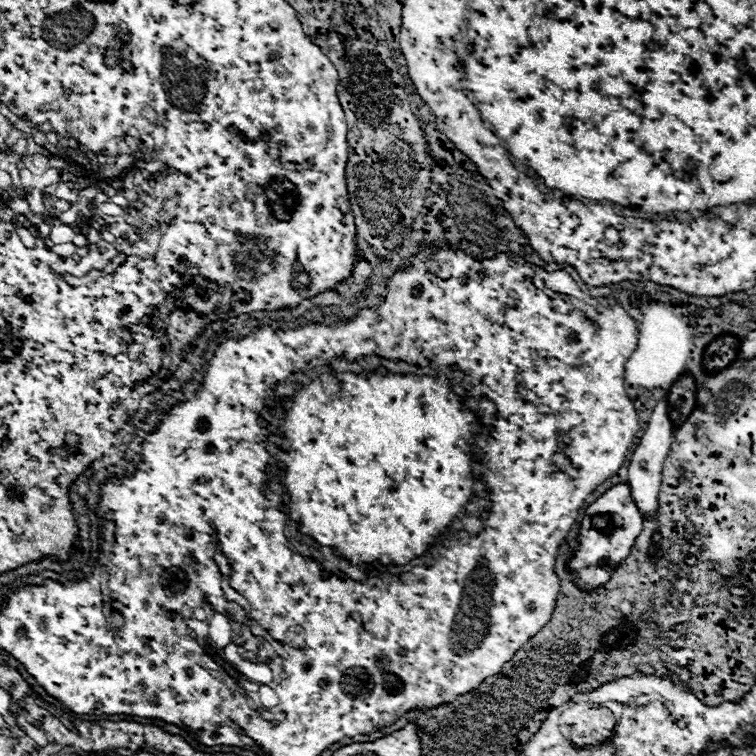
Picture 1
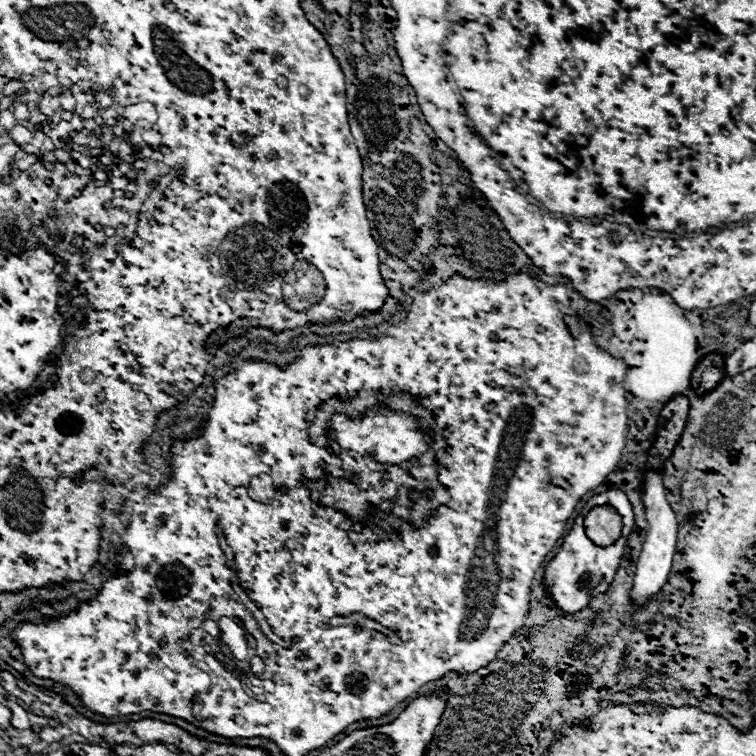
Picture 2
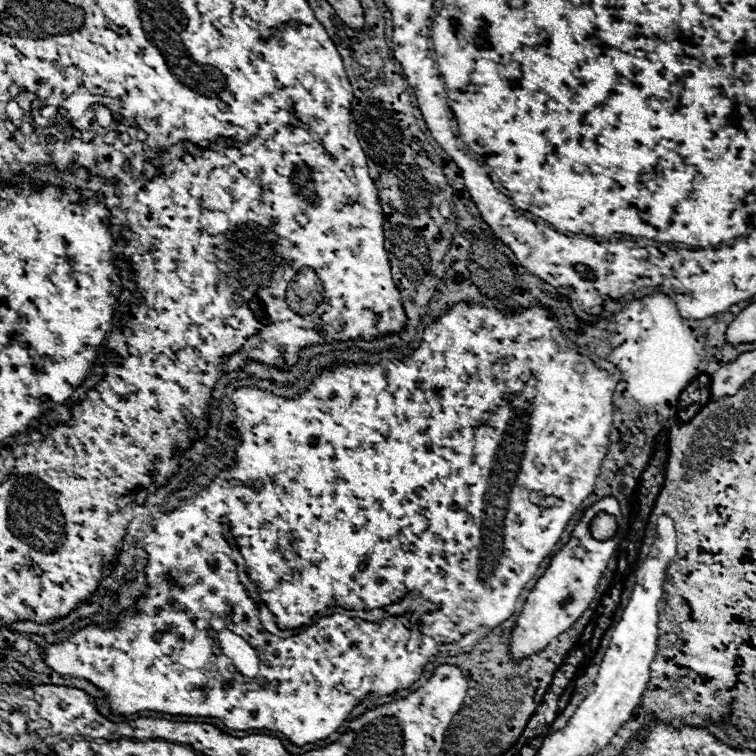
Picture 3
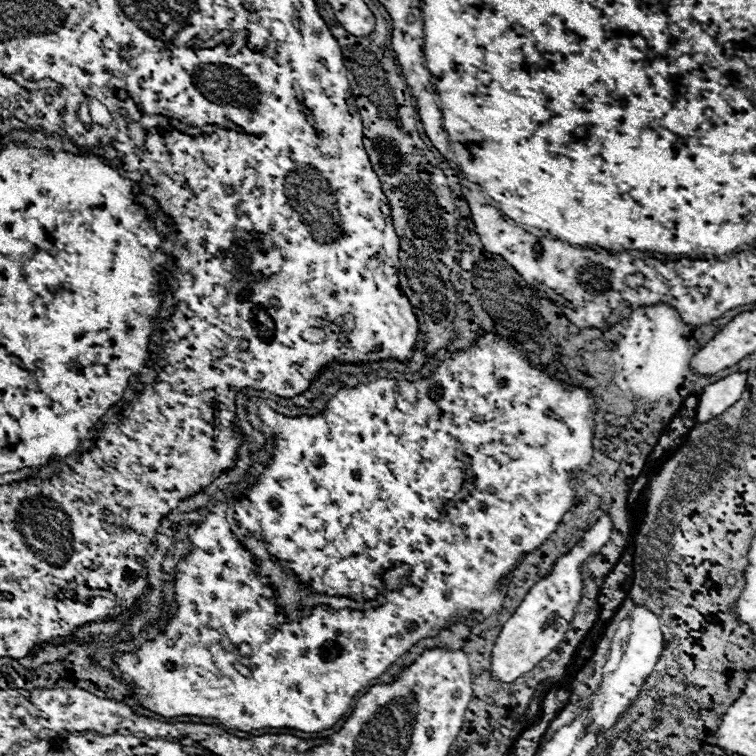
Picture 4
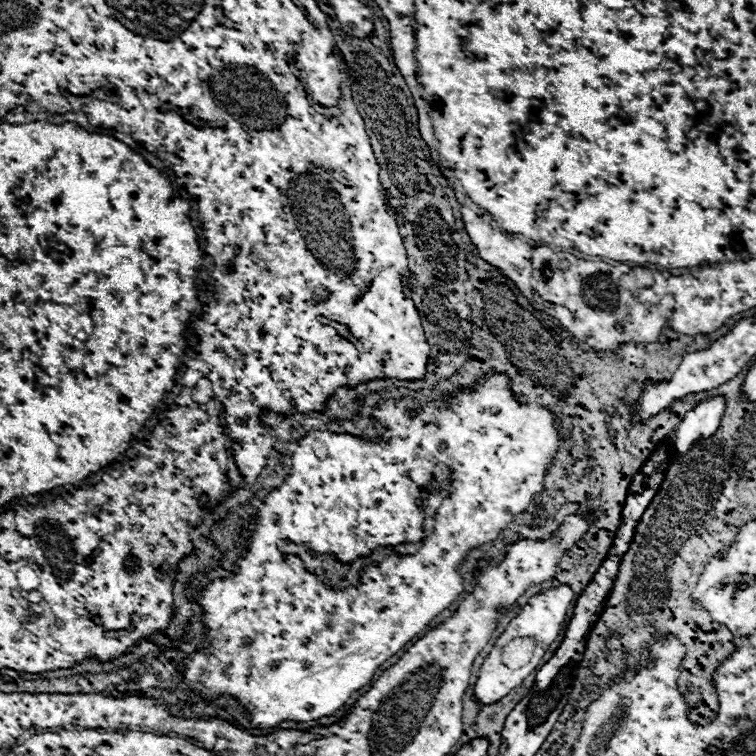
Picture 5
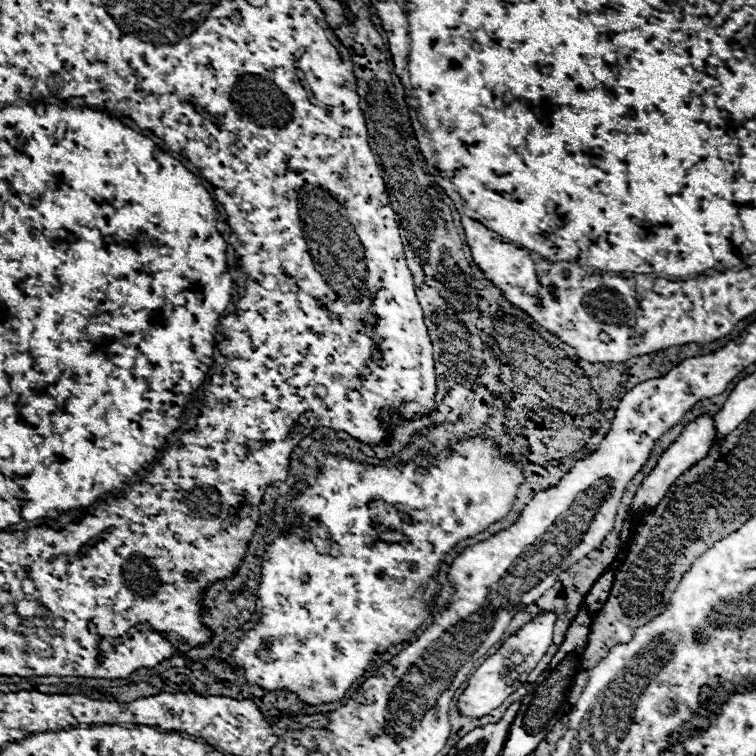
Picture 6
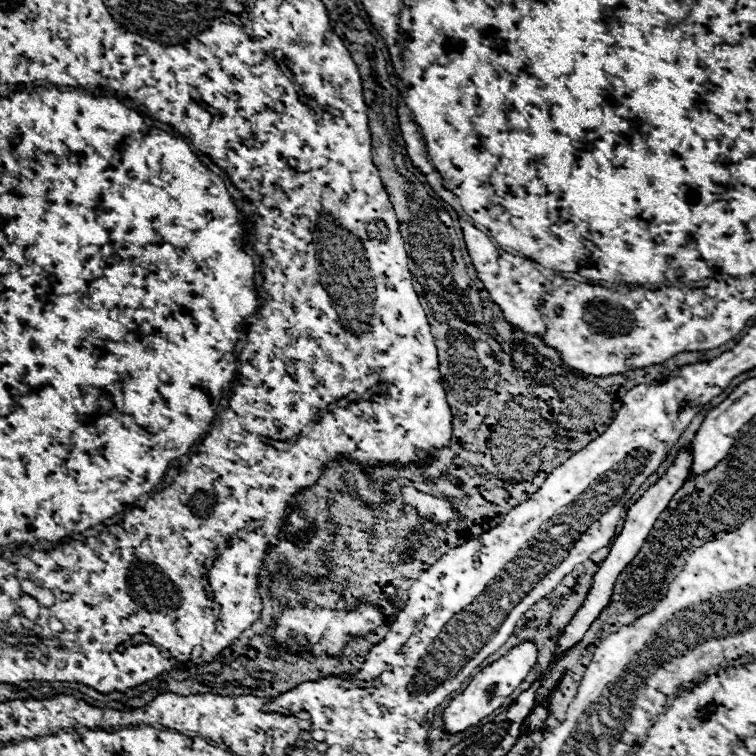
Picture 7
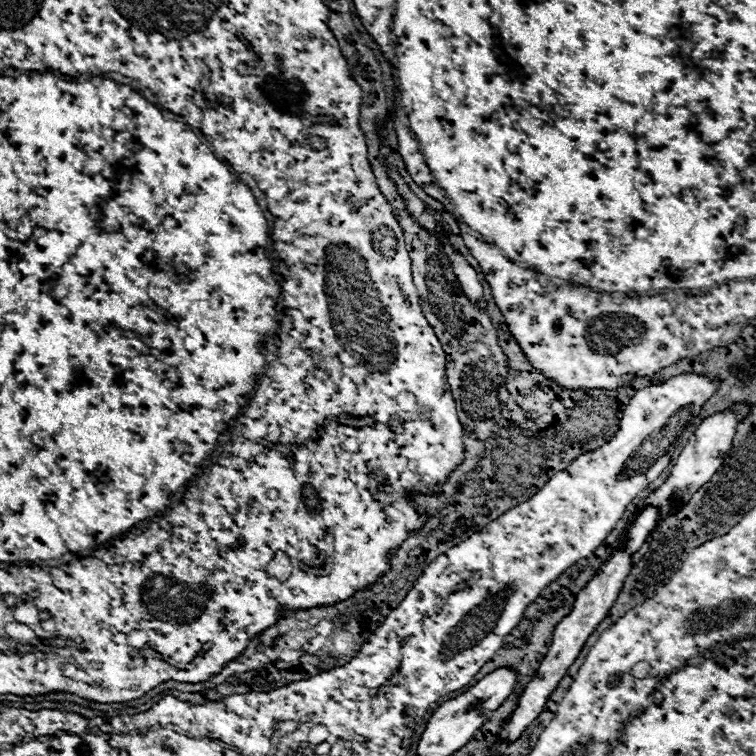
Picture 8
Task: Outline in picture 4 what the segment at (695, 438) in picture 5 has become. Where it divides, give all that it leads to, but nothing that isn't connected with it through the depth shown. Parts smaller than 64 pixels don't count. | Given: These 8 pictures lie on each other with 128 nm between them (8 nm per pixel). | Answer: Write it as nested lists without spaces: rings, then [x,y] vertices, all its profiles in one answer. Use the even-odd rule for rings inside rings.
[[[732,372],[712,384],[708,384],[698,402],[698,422],[710,420],[730,408],[740,394],[744,392],[748,382],[748,372]]]

